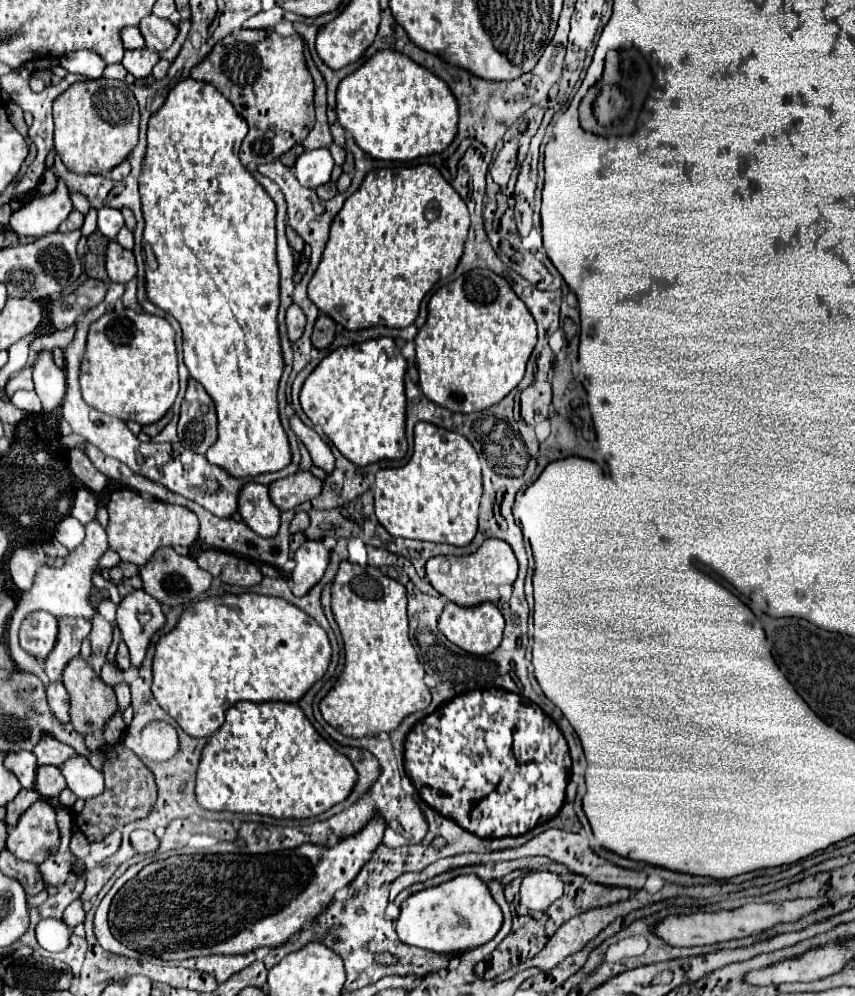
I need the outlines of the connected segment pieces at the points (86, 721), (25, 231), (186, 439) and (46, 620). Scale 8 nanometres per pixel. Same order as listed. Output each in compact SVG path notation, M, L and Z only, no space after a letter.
M76 656L66 666L66 672L62 674L62 682L66 684L66 690L70 694L70 716L72 716L72 724L76 728L76 732L82 736L94 734L96 730L102 732L104 724L118 710L118 702L116 702L112 686L106 686L82 656Z
M58 184L58 188L52 194L36 196L32 202L14 212L10 216L10 228L18 236L42 238L50 232L56 232L60 222L68 218L72 208L74 206L66 184Z
M188 382L178 420L178 440L184 448L204 454L216 442L216 410L206 390L196 382Z
M32 612L20 626L20 646L30 656L46 660L58 636L58 620L48 612Z

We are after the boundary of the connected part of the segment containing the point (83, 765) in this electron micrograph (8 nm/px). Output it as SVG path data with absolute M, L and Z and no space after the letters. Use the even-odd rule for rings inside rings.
M84 756L70 758L62 768L62 776L68 782L68 788L82 800L100 796L104 792L104 776Z

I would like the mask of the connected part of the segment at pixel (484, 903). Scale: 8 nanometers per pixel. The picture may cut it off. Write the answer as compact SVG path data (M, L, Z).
M474 874L456 876L434 888L424 888L400 906L396 934L408 946L418 946L436 954L456 956L490 942L502 926L502 910L490 896L488 886Z

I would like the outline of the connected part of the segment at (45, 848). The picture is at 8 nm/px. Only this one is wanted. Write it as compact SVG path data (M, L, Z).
M36 802L20 816L16 830L8 834L6 846L16 858L42 864L58 848L58 836L54 808L46 802Z

